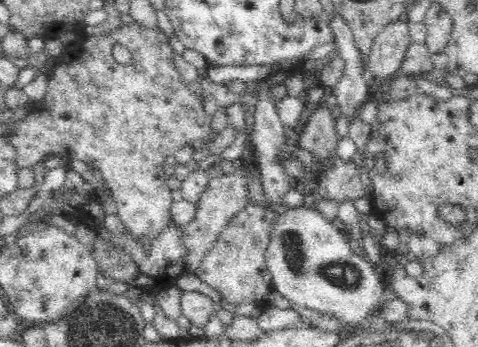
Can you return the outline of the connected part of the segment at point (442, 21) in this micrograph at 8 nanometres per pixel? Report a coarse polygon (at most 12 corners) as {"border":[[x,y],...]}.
{"border":[[431,3],[425,14],[425,44],[431,54],[442,53],[453,22]]}

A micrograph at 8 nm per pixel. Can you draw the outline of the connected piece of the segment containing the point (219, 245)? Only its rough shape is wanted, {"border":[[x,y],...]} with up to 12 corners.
{"border":[[250,204],[216,235],[195,275],[234,303],[272,287],[279,213]]}

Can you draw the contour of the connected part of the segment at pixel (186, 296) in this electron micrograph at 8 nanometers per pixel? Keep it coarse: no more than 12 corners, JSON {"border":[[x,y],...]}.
{"border":[[183,291],[182,314],[204,328],[218,314],[218,300]]}

